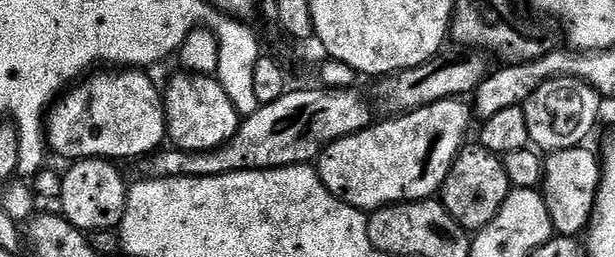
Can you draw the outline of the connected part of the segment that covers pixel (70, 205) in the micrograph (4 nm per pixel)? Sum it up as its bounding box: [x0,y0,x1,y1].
[60,158,128,232]

